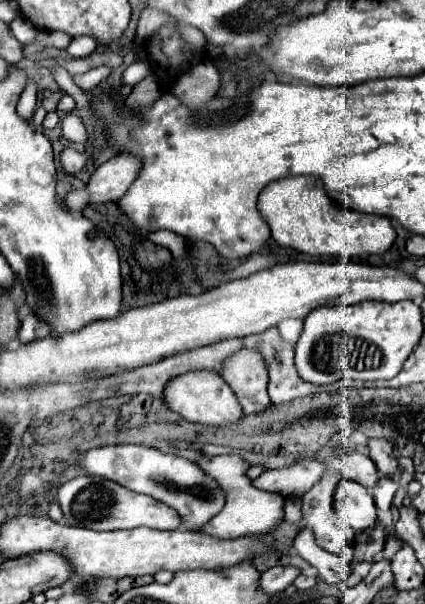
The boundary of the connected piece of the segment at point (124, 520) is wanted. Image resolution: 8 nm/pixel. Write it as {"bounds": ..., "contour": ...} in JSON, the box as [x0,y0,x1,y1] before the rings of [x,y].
{"bounds":[57,475,179,531],"contour":[[[81,475],[59,487],[57,501],[61,505],[63,517],[67,525],[87,527],[93,531],[115,531],[115,529],[135,529],[135,527],[151,527],[151,529],[179,529],[179,515],[165,503],[151,499],[149,495],[141,495],[129,491],[127,487],[113,483],[103,477]]]}

